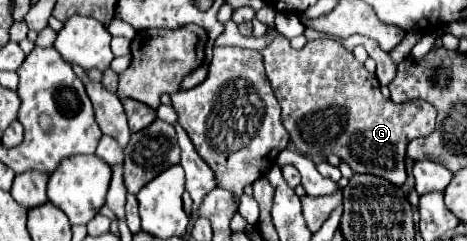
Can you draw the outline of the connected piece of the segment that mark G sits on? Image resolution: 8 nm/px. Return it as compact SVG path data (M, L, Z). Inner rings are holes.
M275 35L273 41L261 49L263 63L267 77L271 81L273 93L283 109L281 119L285 129L291 135L291 143L301 155L315 157L317 153L321 157L327 157L335 153L337 157L345 159L355 173L373 173L379 175L393 185L405 183L405 147L411 139L429 135L435 129L435 107L427 101L411 101L397 105L393 101L387 101L379 91L379 81L375 73L369 73L351 51L347 51L339 41L335 39L315 39L309 41L303 49L295 51L289 45L289 39Z

